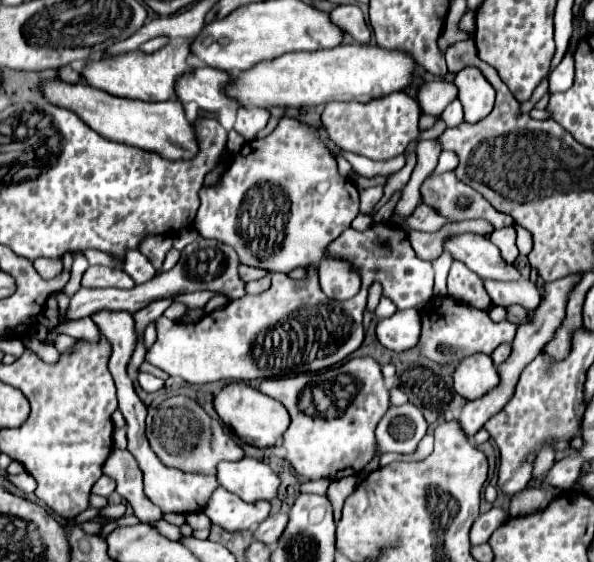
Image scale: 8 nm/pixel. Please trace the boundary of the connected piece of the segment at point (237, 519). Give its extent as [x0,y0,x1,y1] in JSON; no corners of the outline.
[205,487,269,533]

